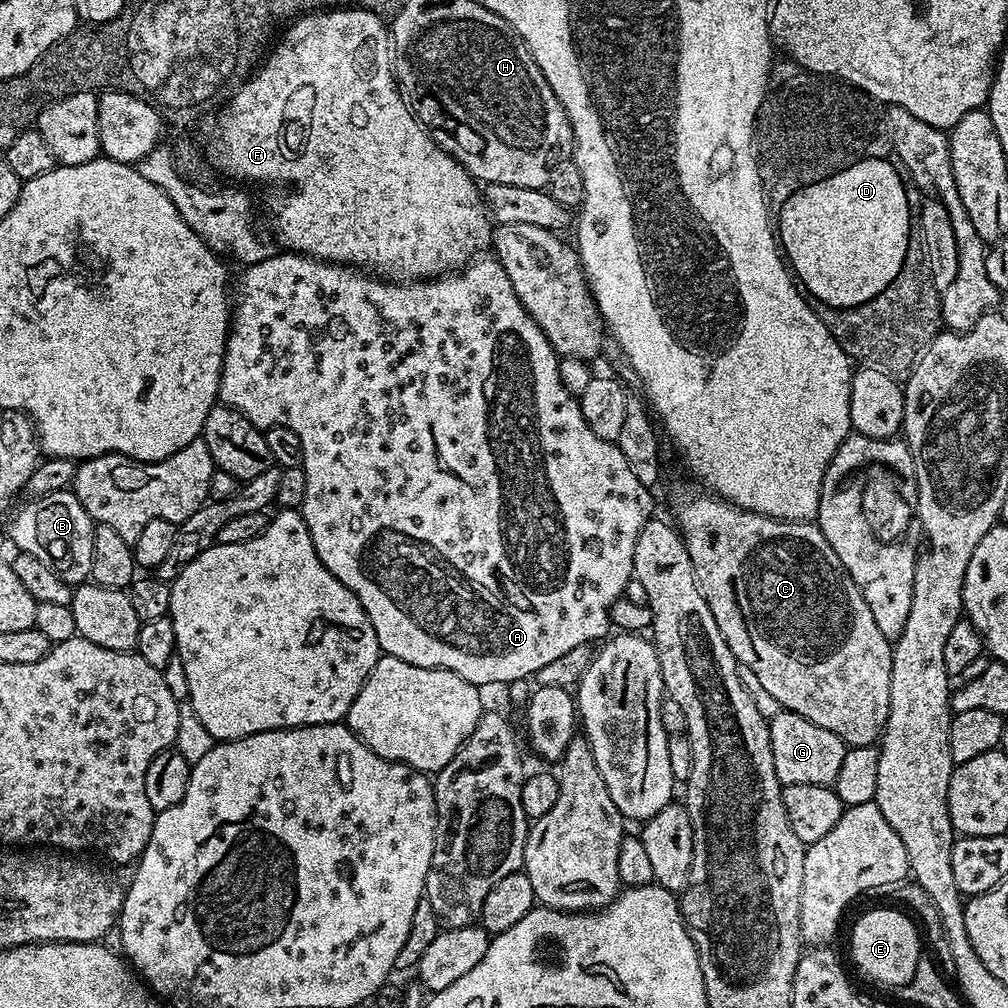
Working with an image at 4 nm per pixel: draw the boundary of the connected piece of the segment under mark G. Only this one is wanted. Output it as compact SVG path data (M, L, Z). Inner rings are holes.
M782 710L768 720L770 730L770 750L774 754L774 774L778 774L781 785L822 784L832 786L842 767L846 745L838 734L814 726L798 714Z

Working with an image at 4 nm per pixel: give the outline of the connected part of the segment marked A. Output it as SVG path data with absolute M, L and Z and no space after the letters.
M291 250L277 251L262 262L247 265L241 271L244 273L240 276L240 285L237 288L235 285L234 288L234 307L230 312L230 327L224 351L224 365L220 375L218 400L221 405L235 408L237 412L241 412L255 428L267 430L286 426L290 430L294 430L294 434L298 434L298 438L302 441L303 469L306 478L306 494L302 511L306 526L310 530L310 538L314 542L314 550L320 561L326 566L326 570L330 570L330 574L334 574L334 578L338 578L338 582L342 582L342 586L351 590L358 598L362 610L366 610L366 614L370 618L370 626L374 626L374 634L378 638L378 646L383 655L402 658L402 662L410 662L410 666L445 668L466 678L466 682L477 686L485 686L484 684L511 686L535 677L536 672L542 670L542 666L554 662L554 658L562 658L562 654L574 650L574 646L591 645L592 640L600 642L609 635L612 604L624 596L624 588L628 580L634 576L632 567L634 566L634 546L638 542L638 534L642 534L642 526L646 526L646 522L653 519L654 516L654 512L652 512L653 493L638 482L634 470L630 470L630 462L626 462L626 458L622 458L622 450L619 446L611 440L598 438L598 434L594 434L594 430L590 430L590 426L586 426L586 418L582 416L579 399L572 396L570 390L566 390L566 386L562 386L562 378L558 378L560 362L556 351L550 346L546 334L542 334L542 330L534 322L534 318L530 318L530 314L522 306L522 302L518 298L518 294L514 292L514 286L506 274L506 270L500 265L500 261L495 258L484 259L477 258L467 266L443 276L411 282L385 282L383 279L373 278L351 266L330 264L327 260L315 260L313 256L302 256Z

